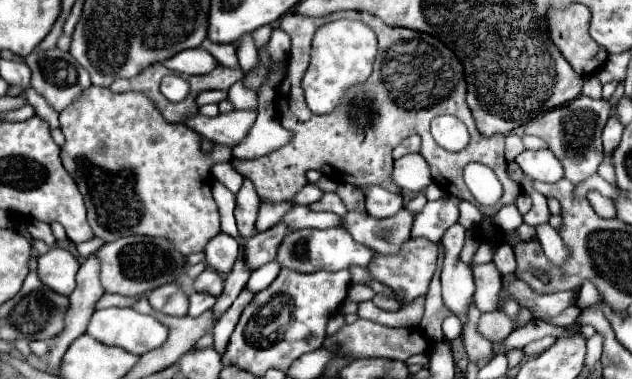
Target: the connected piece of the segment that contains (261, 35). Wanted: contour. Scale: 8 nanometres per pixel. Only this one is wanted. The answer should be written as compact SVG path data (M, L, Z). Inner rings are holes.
M265 25L265 27L259 27L257 31L253 31L253 33L251 33L251 37L253 37L253 41L255 41L257 49L261 49L261 47L265 47L265 43L269 43L271 31L273 31L273 27L271 27L271 25Z

